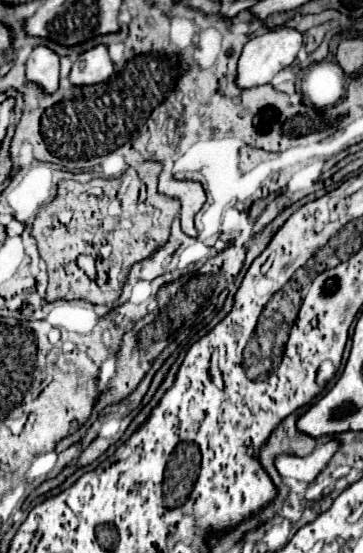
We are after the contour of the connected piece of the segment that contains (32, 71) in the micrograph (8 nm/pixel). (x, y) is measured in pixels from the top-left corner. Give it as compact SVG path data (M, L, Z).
M38 45L26 63L26 77L42 87L44 93L54 93L58 89L60 75L60 57L54 49Z

